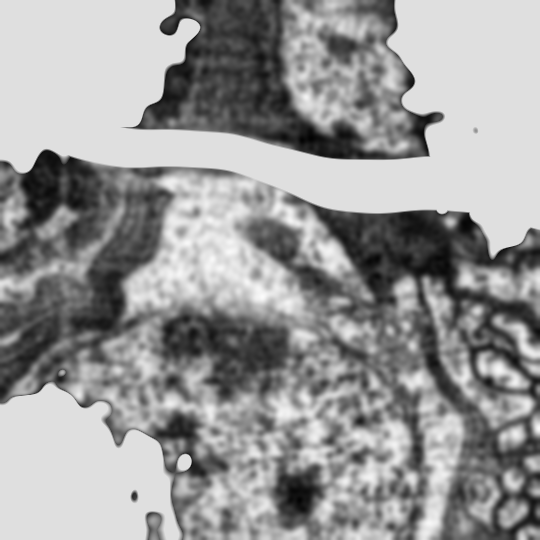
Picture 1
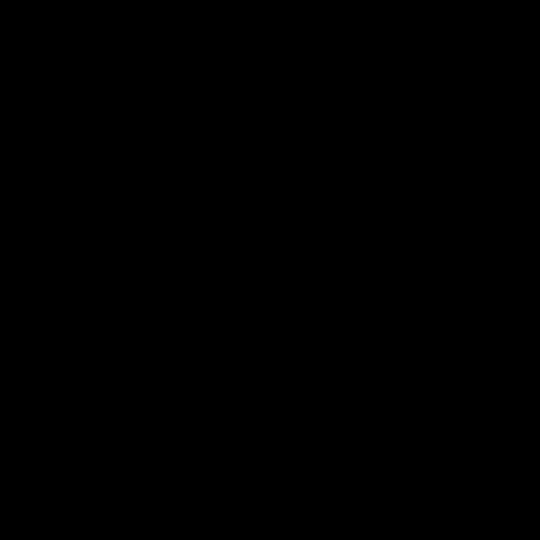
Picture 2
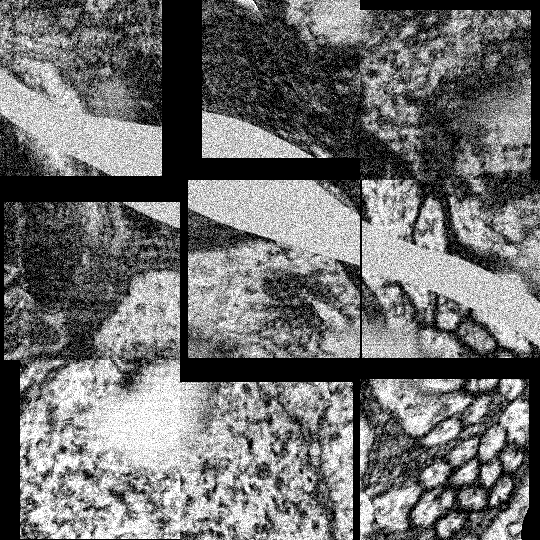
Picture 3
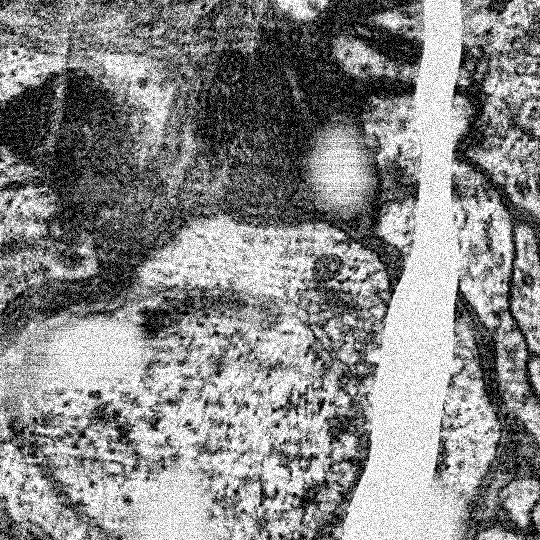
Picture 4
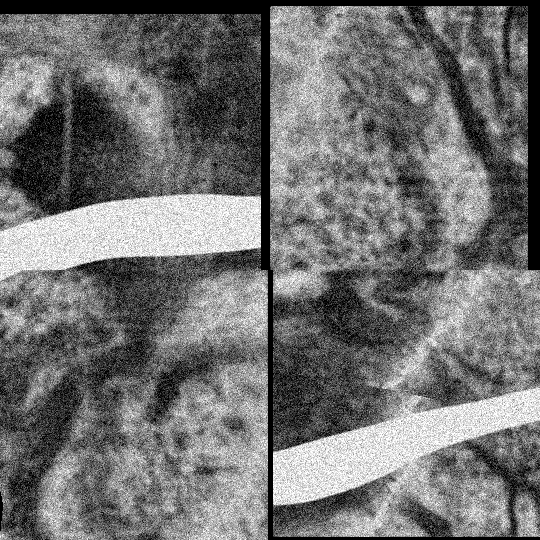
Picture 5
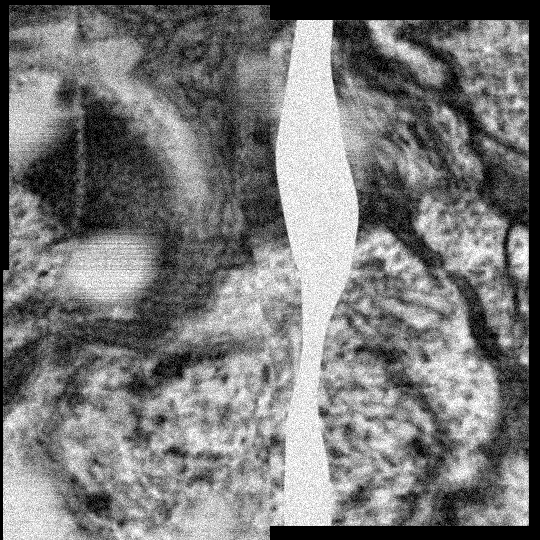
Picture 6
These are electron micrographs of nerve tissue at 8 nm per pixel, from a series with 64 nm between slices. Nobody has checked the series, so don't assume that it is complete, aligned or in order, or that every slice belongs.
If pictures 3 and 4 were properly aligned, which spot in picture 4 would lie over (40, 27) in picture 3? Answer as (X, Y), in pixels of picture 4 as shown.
(105, 22)

